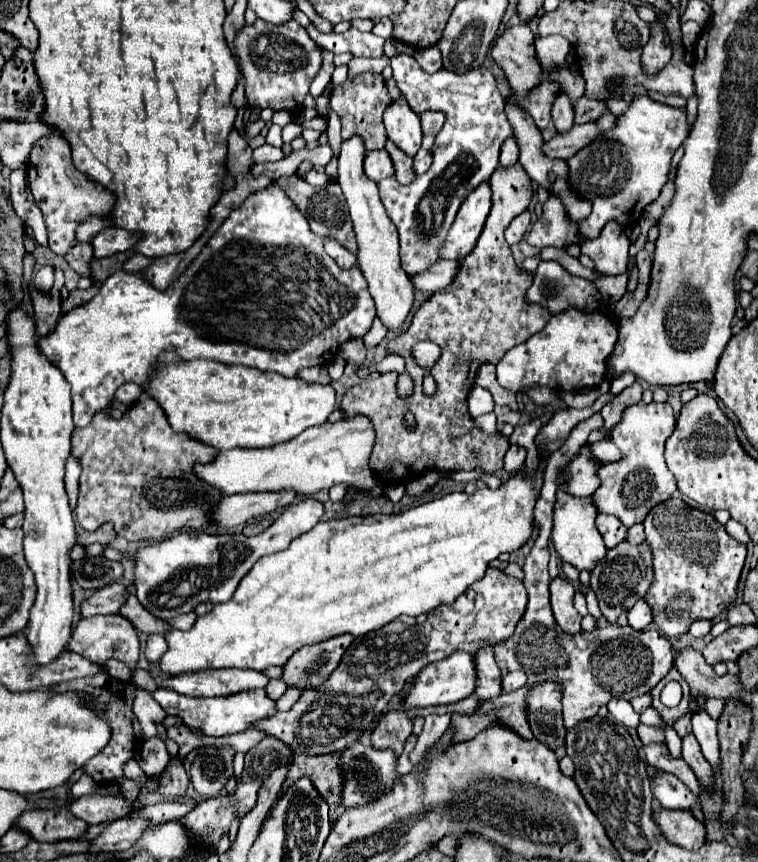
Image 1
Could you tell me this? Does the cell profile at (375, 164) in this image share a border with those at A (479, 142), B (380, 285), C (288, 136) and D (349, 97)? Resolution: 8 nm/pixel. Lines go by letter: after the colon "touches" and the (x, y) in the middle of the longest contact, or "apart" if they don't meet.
A: touches (385, 178)
B: touches (365, 172)
C: apart
D: touches (375, 149)

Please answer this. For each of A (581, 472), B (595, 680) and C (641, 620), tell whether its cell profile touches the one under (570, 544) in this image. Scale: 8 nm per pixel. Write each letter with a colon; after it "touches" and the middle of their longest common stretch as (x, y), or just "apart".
A: touches (572, 493)
B: touches (552, 510)
C: apart

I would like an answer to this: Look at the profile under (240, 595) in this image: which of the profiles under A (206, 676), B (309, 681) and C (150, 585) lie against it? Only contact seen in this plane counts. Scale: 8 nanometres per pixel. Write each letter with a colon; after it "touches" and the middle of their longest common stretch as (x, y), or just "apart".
A: touches (218, 668)
B: touches (317, 642)
C: touches (262, 557)

